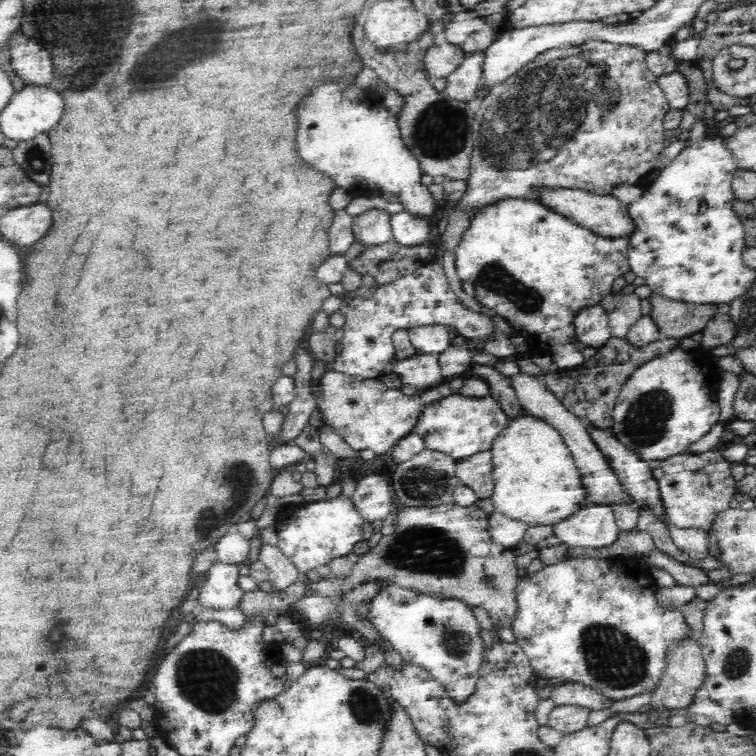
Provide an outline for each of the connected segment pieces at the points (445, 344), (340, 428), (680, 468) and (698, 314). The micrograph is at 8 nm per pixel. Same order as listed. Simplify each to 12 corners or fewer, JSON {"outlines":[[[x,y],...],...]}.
{"outlines":[[[445,325],[408,330],[419,354],[440,355],[451,347]],[[324,371],[317,410],[354,451],[390,452],[445,381],[410,396]],[[720,449],[661,460],[669,522],[708,530],[738,484]],[[654,294],[649,316],[663,338],[682,340],[718,313]]]}

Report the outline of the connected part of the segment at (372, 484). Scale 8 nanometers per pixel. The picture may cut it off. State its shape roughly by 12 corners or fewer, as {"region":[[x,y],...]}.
{"region":[[375,472],[357,481],[352,496],[367,522],[394,510],[388,476]]}

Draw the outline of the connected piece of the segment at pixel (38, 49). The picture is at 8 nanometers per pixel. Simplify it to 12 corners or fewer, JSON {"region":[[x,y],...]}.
{"region":[[37,40],[10,45],[11,68],[25,84],[52,82],[52,56]]}

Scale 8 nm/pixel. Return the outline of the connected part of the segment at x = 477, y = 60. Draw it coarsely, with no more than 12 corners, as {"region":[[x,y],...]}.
{"region":[[487,48],[466,52],[442,93],[467,103],[484,80]]}

